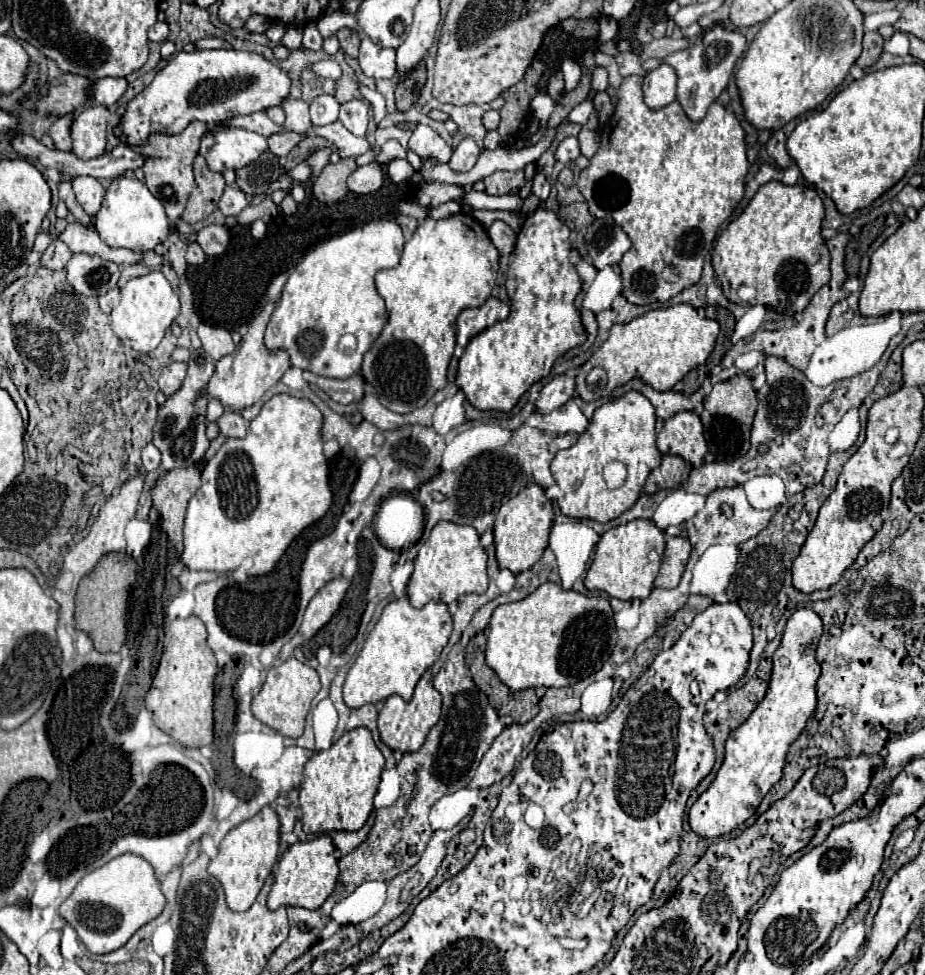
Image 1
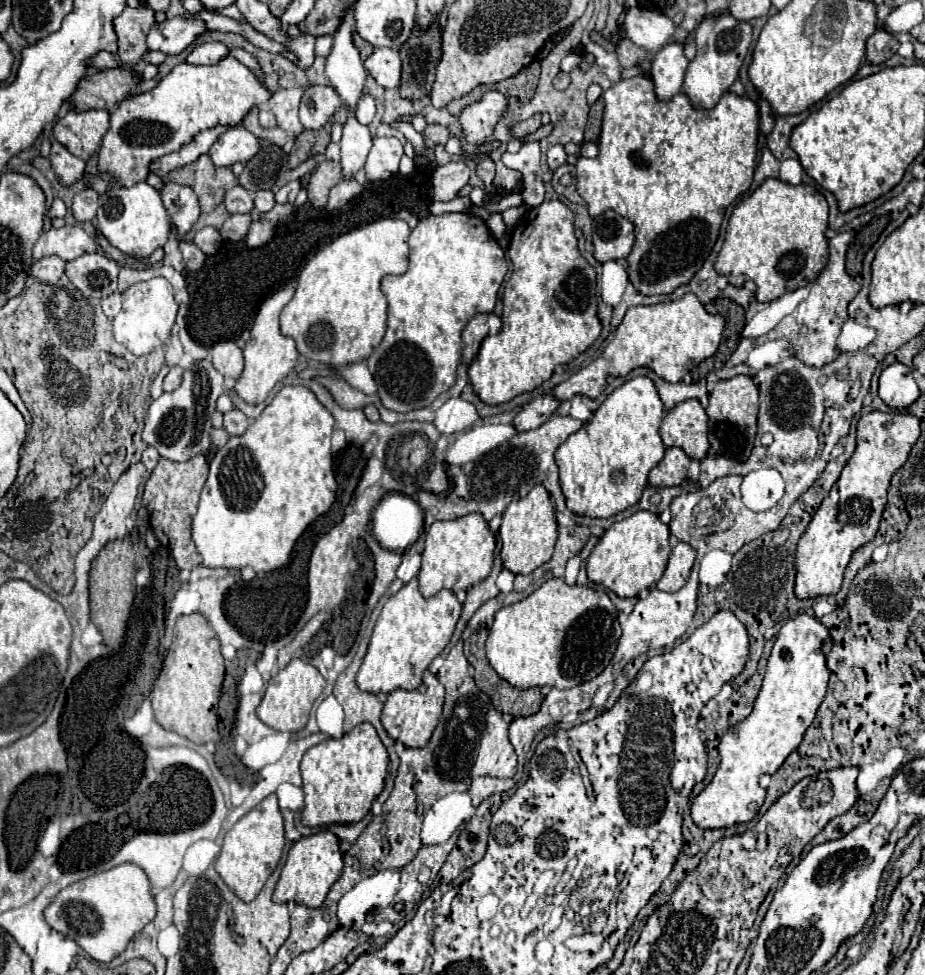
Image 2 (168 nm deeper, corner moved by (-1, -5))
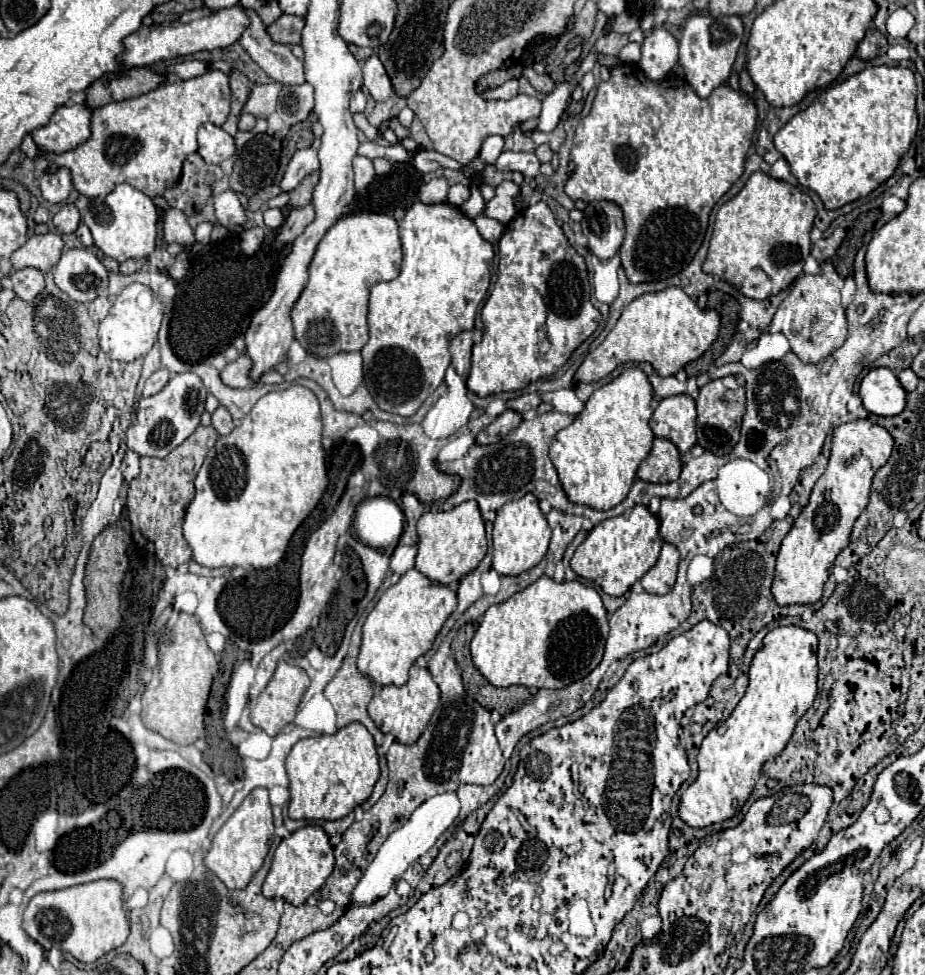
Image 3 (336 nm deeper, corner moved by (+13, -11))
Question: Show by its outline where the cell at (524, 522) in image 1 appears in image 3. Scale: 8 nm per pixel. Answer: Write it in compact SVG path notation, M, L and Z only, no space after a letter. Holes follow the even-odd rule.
M526 494L524 498L516 502L504 504L502 510L498 510L498 516L494 520L494 558L492 568L502 576L518 576L530 568L534 568L546 554L550 544L550 526L544 516L544 512L538 506L538 500L534 494Z

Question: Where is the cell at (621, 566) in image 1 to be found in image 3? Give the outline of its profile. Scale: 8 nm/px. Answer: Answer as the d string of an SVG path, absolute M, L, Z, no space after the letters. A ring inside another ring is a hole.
M636 504L630 510L630 516L620 514L596 524L584 542L576 548L570 566L578 576L600 584L606 594L622 596L656 564L664 544L664 540L658 538L658 532L658 518L644 504Z

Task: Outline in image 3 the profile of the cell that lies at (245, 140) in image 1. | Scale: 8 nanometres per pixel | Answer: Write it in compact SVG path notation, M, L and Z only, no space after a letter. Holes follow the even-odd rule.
M202 124L198 130L198 154L210 164L222 164L236 152L234 138L216 124Z

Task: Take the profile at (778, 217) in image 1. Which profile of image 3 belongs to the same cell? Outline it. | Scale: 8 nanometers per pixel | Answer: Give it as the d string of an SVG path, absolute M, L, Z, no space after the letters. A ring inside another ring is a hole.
M754 172L744 184L744 188L732 200L724 202L722 208L718 210L712 238L710 238L708 258L702 268L704 272L720 276L722 280L730 282L748 298L774 296L780 290L788 288L802 272L804 262L800 260L804 260L810 254L810 230L812 230L814 216L816 216L814 202L800 188L784 180L776 180L766 172Z

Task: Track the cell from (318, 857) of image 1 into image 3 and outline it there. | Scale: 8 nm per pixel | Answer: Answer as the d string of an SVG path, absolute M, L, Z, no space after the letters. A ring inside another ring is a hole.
M304 826L292 832L290 838L284 838L274 856L272 856L272 866L270 872L264 880L264 894L268 898L284 898L290 904L298 906L306 902L332 874L334 870L334 854L332 846L328 840L328 834L320 826Z

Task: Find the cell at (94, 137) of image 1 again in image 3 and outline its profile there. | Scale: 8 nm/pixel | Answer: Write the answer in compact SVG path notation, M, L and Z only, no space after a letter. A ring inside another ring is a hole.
M84 104L58 106L46 126L32 132L38 148L46 152L68 152L90 138L90 110Z

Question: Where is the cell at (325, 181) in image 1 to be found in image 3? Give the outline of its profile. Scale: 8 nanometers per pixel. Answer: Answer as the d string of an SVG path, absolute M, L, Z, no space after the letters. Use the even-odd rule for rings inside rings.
M312 172L310 176L306 176L300 182L300 186L296 186L292 192L288 192L290 194L290 202L288 202L290 208L306 206L310 202L310 198L312 198L312 190L314 190L316 182L318 182L318 172Z

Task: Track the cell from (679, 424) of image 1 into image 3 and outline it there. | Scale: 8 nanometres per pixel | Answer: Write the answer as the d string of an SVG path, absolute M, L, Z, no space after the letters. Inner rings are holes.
M688 394L662 398L650 418L656 436L672 440L684 454L696 444L696 404Z

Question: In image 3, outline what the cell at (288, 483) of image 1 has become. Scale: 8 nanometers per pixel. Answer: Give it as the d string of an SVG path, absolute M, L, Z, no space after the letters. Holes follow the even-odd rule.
M294 384L286 390L262 396L238 428L218 438L196 476L196 496L186 508L182 526L184 538L192 546L192 558L208 568L240 566L244 570L262 570L276 566L282 560L292 534L316 508L328 486L320 440L320 404L312 390Z

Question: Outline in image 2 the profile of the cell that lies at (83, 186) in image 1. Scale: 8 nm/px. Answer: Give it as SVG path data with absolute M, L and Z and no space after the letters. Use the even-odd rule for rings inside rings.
M84 188L82 192L78 192L74 196L74 204L72 204L72 212L74 218L84 222L84 220L92 220L96 216L98 210L98 194L92 188Z

